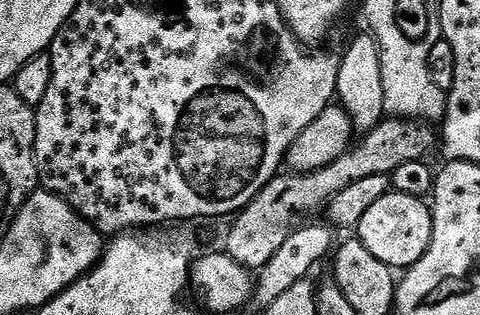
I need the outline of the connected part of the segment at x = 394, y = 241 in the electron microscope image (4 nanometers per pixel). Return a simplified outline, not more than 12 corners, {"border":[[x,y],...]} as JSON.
{"border":[[389,193],[361,217],[357,238],[393,269],[431,244],[424,200]]}

